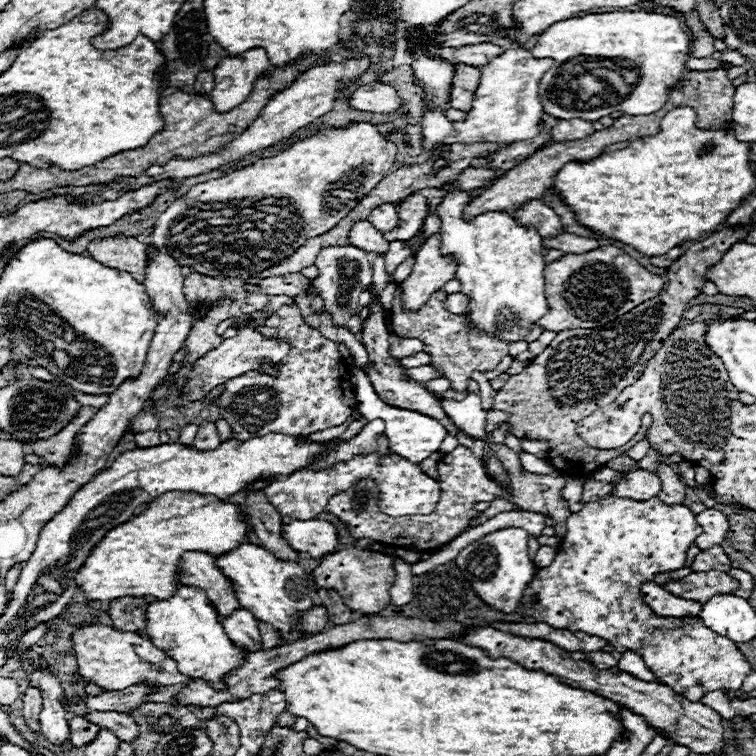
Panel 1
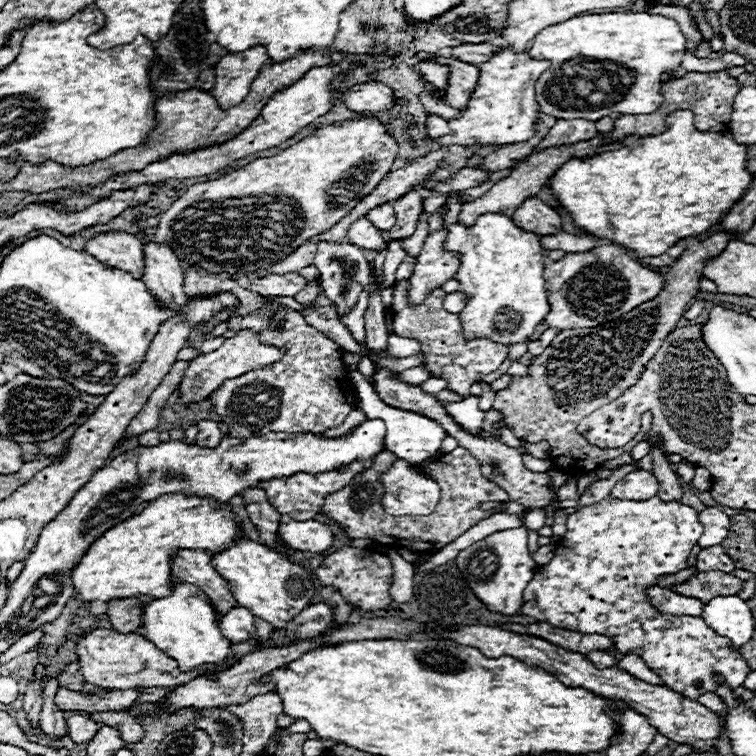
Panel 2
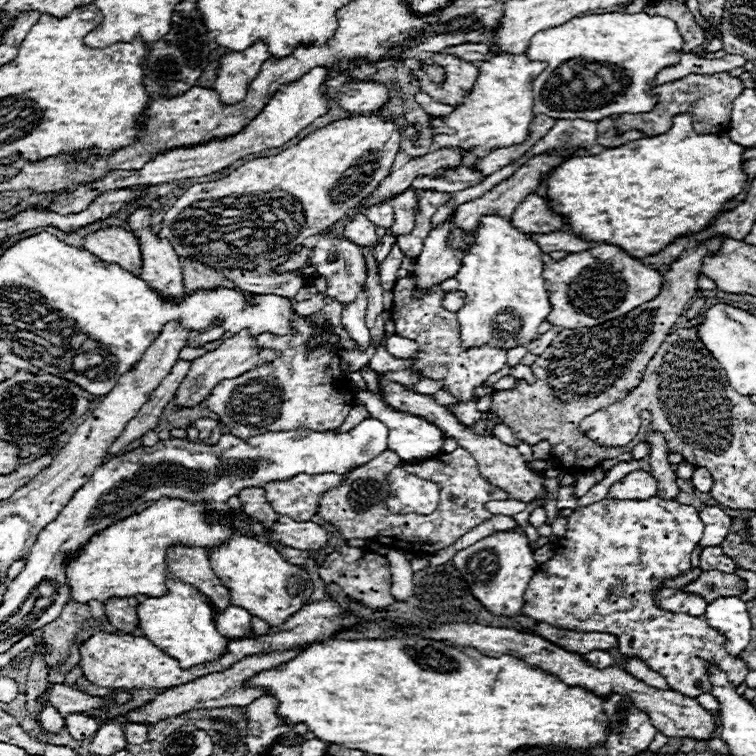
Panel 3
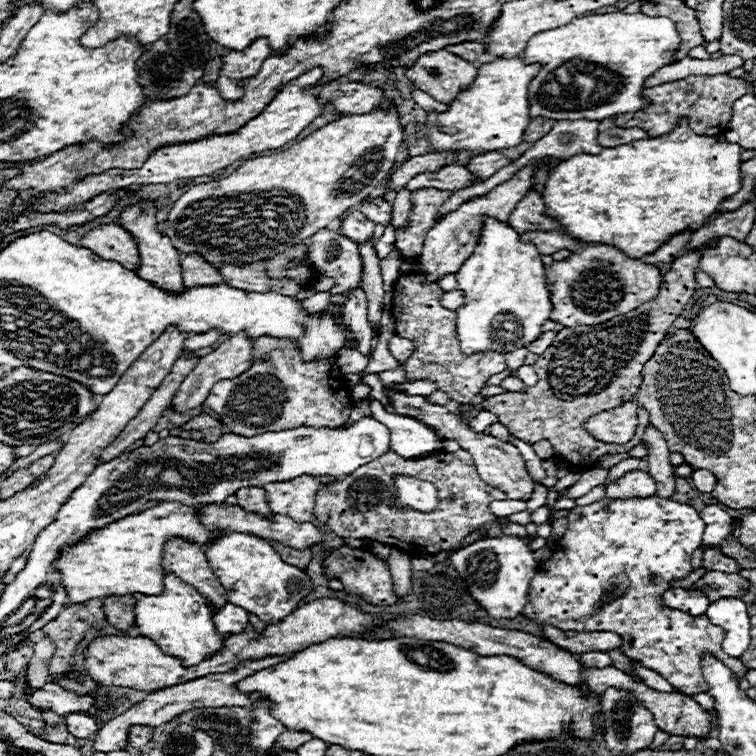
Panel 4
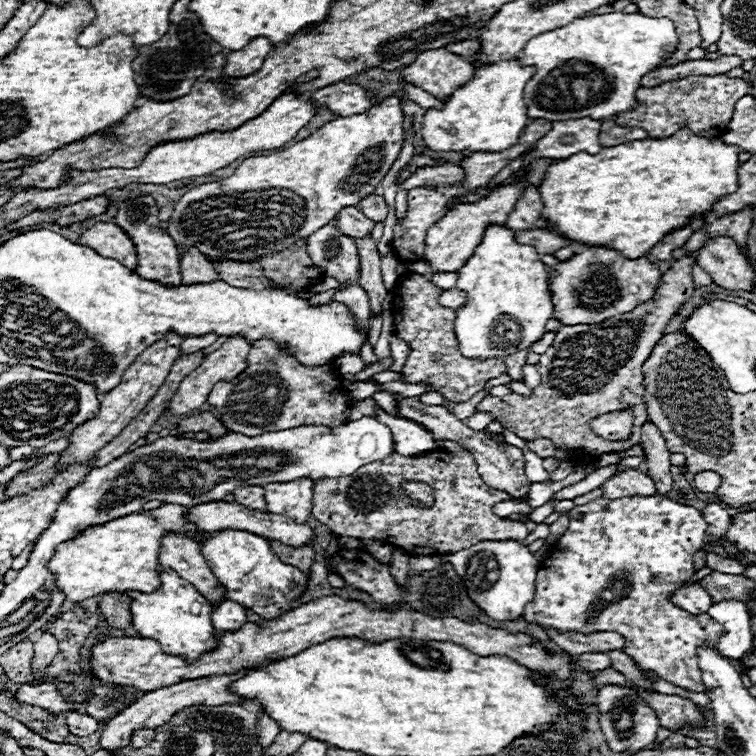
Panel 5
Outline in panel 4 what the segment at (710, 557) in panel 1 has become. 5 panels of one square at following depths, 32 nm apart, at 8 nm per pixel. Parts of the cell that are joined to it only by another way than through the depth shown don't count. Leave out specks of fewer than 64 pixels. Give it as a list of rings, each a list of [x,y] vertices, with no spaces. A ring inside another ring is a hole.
[[[716,546],[704,548],[702,568],[706,568],[706,570],[720,570],[720,572],[726,572],[726,574],[738,574],[740,572],[740,566],[732,558],[724,556],[720,552],[720,548],[716,548]]]

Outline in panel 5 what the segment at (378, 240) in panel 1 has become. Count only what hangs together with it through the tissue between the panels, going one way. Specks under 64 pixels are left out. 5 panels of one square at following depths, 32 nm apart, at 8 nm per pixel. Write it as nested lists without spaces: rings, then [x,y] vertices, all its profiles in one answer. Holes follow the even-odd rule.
[[[348,206],[344,208],[340,214],[338,214],[338,230],[342,234],[348,234],[350,238],[364,238],[364,236],[370,236],[372,234],[372,228],[374,228],[374,222],[370,218],[366,218],[358,208],[354,206]]]

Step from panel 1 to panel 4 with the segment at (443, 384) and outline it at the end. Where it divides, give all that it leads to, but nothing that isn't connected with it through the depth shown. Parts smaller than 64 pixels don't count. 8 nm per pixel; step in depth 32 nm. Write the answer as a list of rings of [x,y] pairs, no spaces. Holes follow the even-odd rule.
[[[418,380],[418,382],[412,382],[412,384],[398,384],[398,386],[408,394],[424,394],[424,396],[434,394],[438,390],[438,386],[430,380]]]

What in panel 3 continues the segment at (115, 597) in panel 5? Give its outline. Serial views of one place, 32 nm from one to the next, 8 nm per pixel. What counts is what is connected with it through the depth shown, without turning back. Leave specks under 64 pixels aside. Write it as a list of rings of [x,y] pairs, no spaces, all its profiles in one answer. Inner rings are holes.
[[[110,598],[106,602],[108,622],[122,632],[134,632],[138,628],[138,600],[136,598]]]

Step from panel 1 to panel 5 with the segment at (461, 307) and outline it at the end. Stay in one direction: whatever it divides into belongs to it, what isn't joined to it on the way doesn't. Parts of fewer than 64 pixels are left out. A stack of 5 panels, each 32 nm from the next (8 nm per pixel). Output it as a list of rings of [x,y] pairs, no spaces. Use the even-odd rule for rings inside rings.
[[[452,288],[452,290],[444,290],[444,292],[440,294],[440,306],[444,306],[444,308],[456,310],[456,308],[464,306],[464,302],[466,302],[466,294],[464,294],[464,290],[456,290],[456,288]]]

